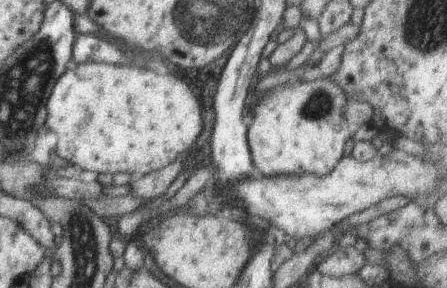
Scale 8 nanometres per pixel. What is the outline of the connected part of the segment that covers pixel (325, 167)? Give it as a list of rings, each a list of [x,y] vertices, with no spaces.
[[[326,76],[315,80],[298,80],[293,84],[284,83],[270,89],[270,92],[262,97],[261,102],[251,110],[251,120],[247,125],[247,139],[253,166],[256,166],[264,177],[282,173],[315,175],[330,173],[343,157],[344,144],[355,130],[344,117],[346,101],[347,96],[341,86]]]

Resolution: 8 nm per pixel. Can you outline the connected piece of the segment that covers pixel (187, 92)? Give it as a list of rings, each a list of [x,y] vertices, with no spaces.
[[[92,62],[71,65],[64,71],[64,74],[60,75],[60,78],[57,78],[52,92],[49,94],[46,108],[45,126],[52,130],[56,134],[56,138],[58,138],[58,146],[56,146],[55,151],[60,158],[68,160],[72,165],[80,166],[82,170],[97,170],[99,172],[110,170],[112,174],[128,172],[148,175],[152,171],[168,166],[178,156],[182,156],[184,152],[192,153],[194,142],[196,142],[196,138],[198,138],[198,134],[202,130],[202,110],[200,110],[200,102],[194,96],[191,86],[175,76],[160,76],[160,74],[154,74],[152,68],[146,70],[146,68],[138,68],[138,66],[116,66],[108,63]]]

